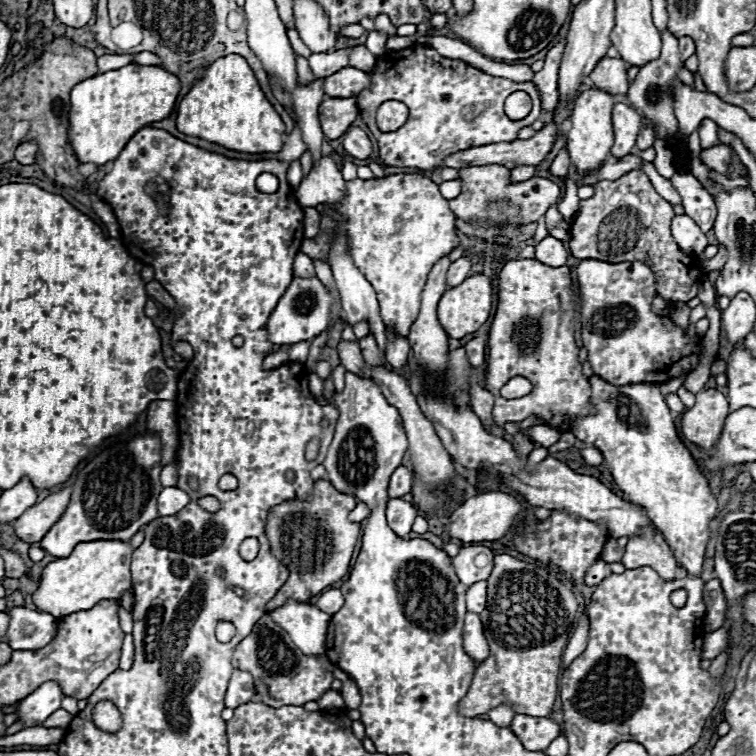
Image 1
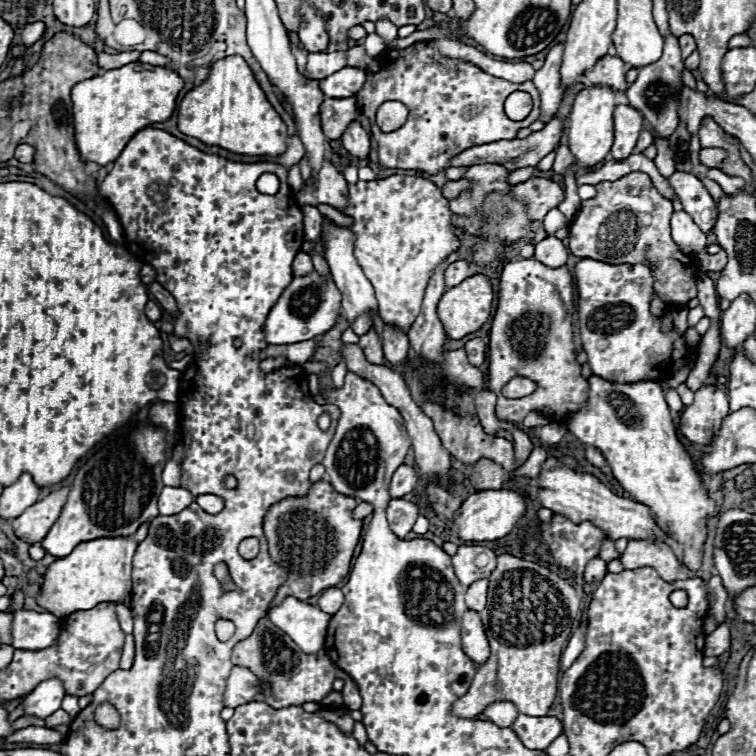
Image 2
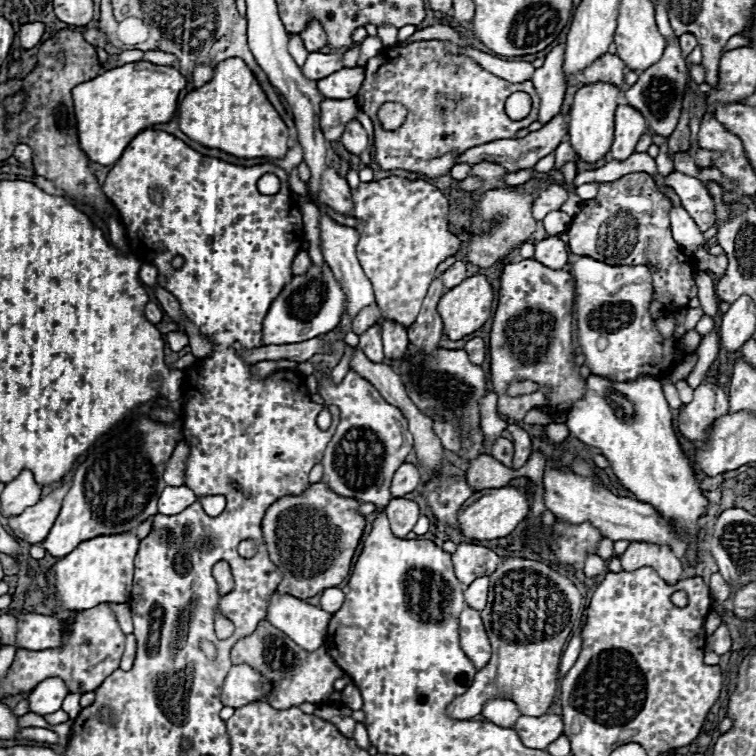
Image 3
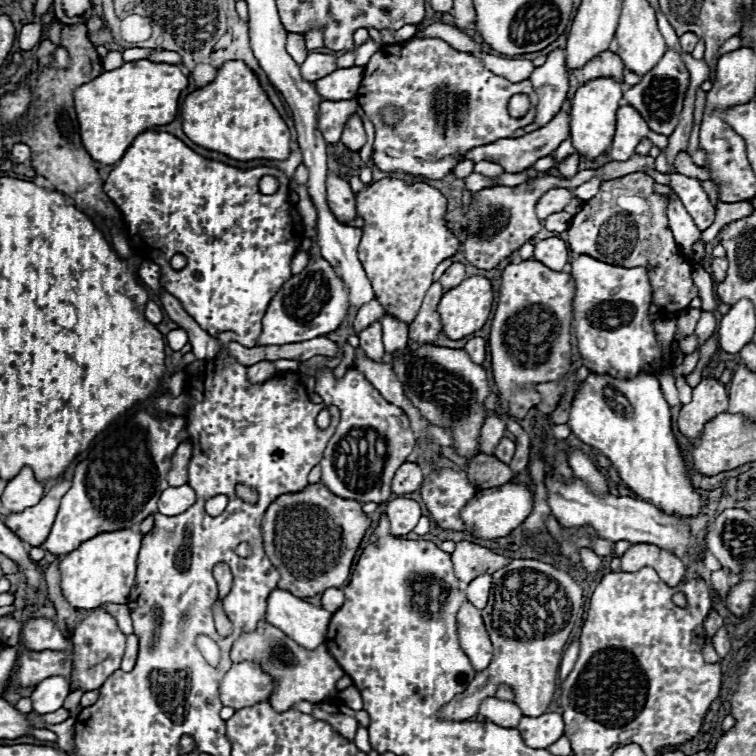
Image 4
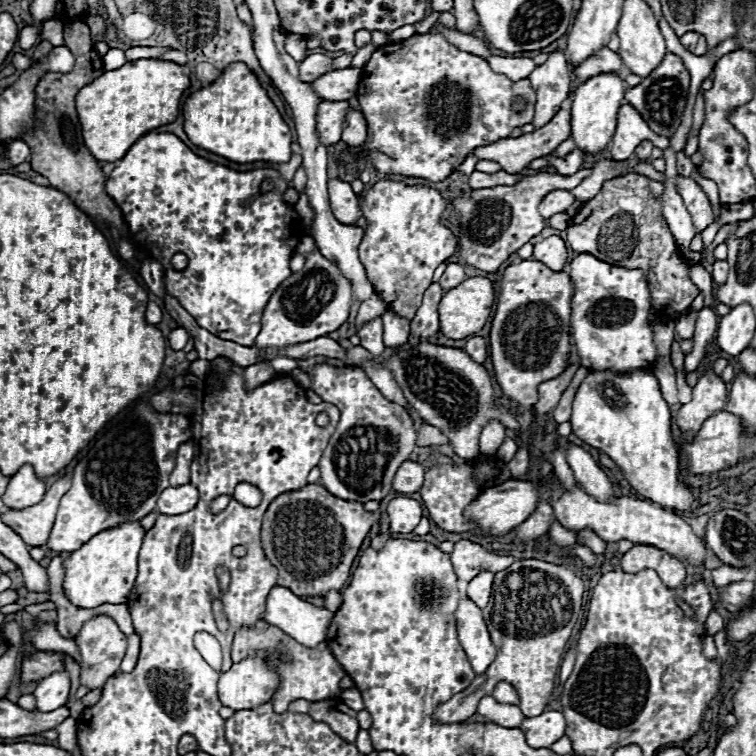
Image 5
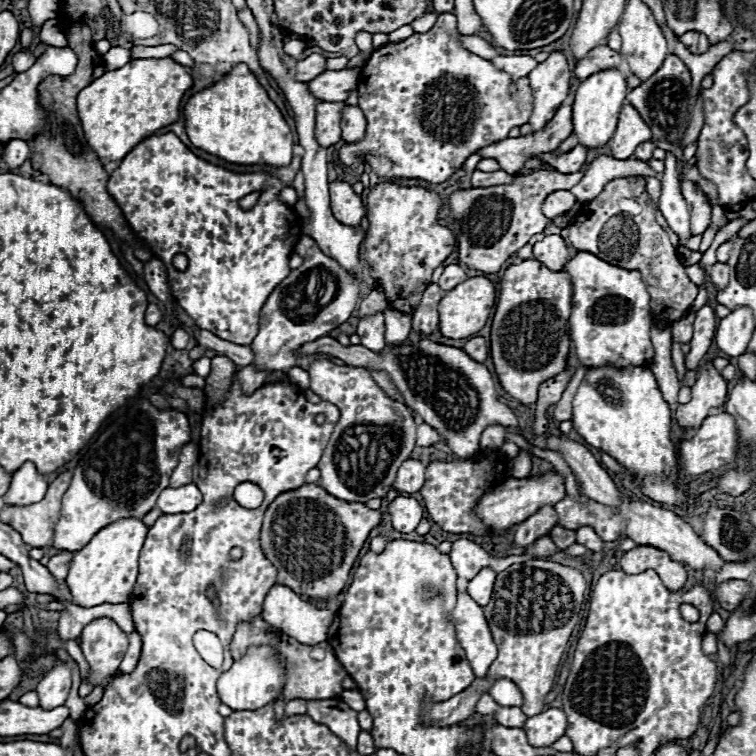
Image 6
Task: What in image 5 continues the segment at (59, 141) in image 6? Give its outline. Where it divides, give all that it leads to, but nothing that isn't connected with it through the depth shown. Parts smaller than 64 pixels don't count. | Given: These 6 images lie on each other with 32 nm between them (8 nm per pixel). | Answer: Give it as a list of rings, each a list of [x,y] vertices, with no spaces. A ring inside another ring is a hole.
[[[84,22],[66,24],[66,28],[70,28],[70,52],[74,52],[74,68],[68,74],[46,72],[38,80],[34,88],[36,94],[34,108],[36,108],[38,124],[30,134],[22,136],[20,140],[24,140],[32,148],[32,164],[38,174],[46,176],[54,188],[66,192],[76,202],[76,206],[82,208],[86,214],[110,222],[122,236],[130,238],[130,230],[120,208],[104,192],[106,178],[102,176],[98,160],[90,154],[86,146],[82,146],[84,144],[82,130],[74,108],[76,92],[100,76],[100,56],[90,40],[90,30]]]

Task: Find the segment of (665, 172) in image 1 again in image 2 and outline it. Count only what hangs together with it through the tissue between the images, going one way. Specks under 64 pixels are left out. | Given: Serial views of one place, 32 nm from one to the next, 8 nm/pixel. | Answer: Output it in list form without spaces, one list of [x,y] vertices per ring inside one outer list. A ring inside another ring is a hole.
[[[656,140],[656,150],[658,154],[654,158],[654,164],[664,178],[670,178],[676,172],[676,166],[674,166],[674,152],[670,150],[668,140]]]

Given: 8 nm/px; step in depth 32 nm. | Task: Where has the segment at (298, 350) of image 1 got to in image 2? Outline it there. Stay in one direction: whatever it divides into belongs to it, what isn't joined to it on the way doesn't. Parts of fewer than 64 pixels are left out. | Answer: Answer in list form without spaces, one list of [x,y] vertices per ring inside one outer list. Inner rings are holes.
[[[306,340],[306,342],[298,342],[298,344],[270,346],[270,348],[262,350],[258,356],[264,360],[264,358],[268,358],[268,356],[280,356],[280,354],[286,354],[290,362],[304,364],[304,362],[308,362],[308,358],[312,356],[314,348],[316,348],[316,340]]]

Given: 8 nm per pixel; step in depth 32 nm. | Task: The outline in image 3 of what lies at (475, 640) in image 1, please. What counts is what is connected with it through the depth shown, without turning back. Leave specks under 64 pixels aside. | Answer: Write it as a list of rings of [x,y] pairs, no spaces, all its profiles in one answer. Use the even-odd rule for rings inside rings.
[[[466,606],[460,614],[460,640],[462,640],[462,650],[474,662],[476,668],[488,664],[492,648],[480,620],[480,612],[470,606]]]

